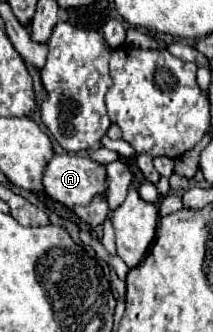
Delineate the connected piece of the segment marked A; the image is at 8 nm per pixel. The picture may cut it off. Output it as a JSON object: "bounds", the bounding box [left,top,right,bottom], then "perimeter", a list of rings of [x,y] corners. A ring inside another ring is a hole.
{"bounds":[42,153,106,207],"perimeter":[[[62,153],[62,155],[54,155],[48,161],[44,175],[42,175],[42,185],[44,185],[44,193],[50,199],[66,207],[88,205],[94,195],[106,193],[106,171],[102,165],[94,163],[90,157],[76,155],[76,153]]]}

